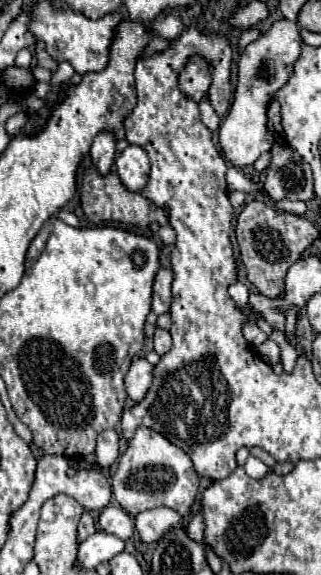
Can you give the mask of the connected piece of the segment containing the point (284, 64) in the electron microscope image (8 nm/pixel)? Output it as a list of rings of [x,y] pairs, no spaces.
[[[289,19],[275,21],[267,31],[259,35],[259,39],[249,43],[247,49],[241,53],[235,99],[227,117],[219,127],[219,143],[223,155],[235,167],[253,165],[261,153],[271,151],[275,139],[267,131],[269,101],[279,91],[279,87],[283,87],[283,83],[287,83],[287,79],[291,77],[291,67],[295,59],[299,59],[299,55],[301,55],[299,25]]]

